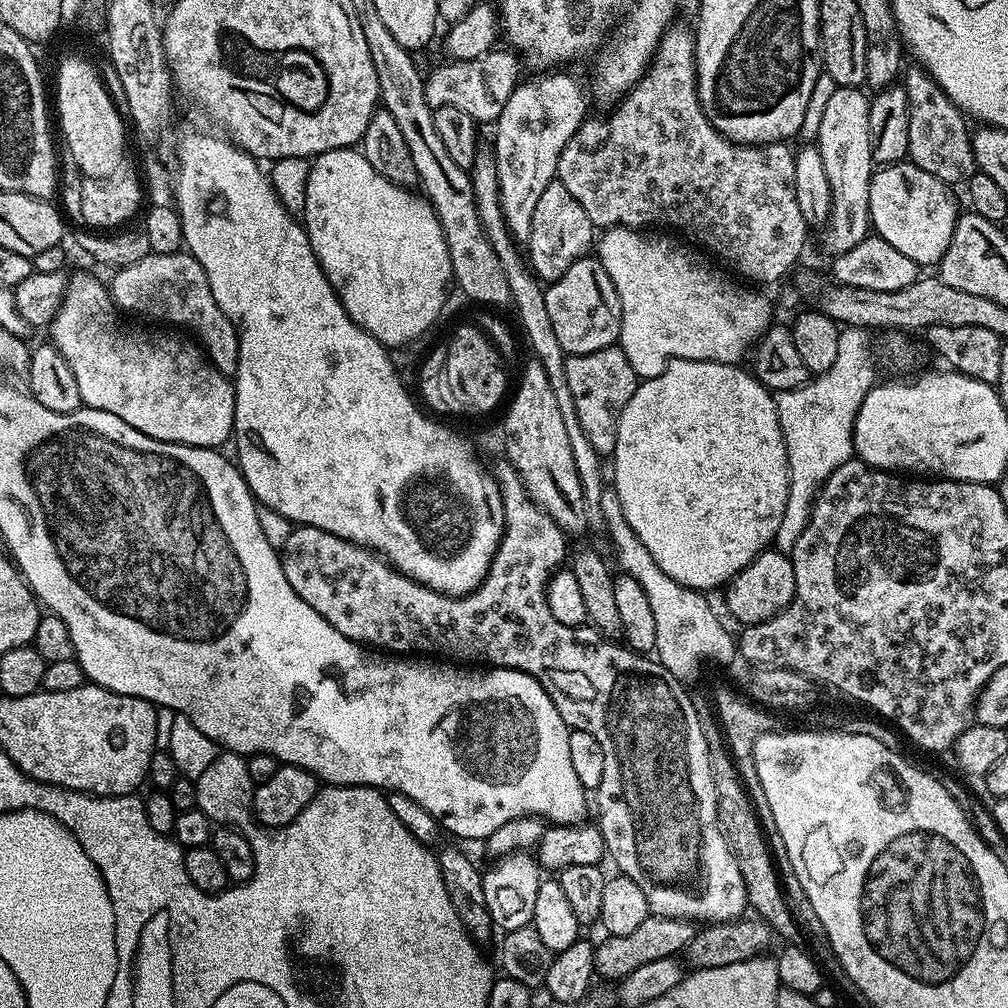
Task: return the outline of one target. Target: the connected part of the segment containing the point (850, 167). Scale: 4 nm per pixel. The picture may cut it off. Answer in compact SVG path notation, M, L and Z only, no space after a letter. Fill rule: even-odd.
M837 87L822 110L822 122L818 131L818 147L826 166L826 178L832 194L838 198L870 198L870 184L874 171L872 149L874 147L874 124L868 121L868 100L859 87Z

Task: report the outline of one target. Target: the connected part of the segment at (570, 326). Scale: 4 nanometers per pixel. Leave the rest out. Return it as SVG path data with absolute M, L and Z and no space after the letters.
M583 256L562 278L551 281L544 289L546 314L550 318L551 339L557 340L559 351L568 356L586 356L613 347L620 339L622 306L618 290L599 258Z

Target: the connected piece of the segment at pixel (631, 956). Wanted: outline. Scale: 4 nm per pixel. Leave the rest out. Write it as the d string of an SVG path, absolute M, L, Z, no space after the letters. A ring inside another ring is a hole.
M650 914L646 922L642 926L638 926L638 930L634 930L634 934L626 934L625 936L605 935L604 941L600 945L598 943L595 945L592 954L592 967L595 975L597 977L605 976L612 982L619 982L636 967L642 966L643 963L654 962L656 959L679 957L680 951L688 943L691 945L697 939L698 931L696 932L695 927L697 928L697 925L691 919Z

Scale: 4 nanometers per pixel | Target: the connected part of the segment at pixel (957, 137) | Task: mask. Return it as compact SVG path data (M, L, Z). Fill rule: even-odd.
M923 74L912 85L907 85L906 100L910 105L910 146L908 156L911 163L918 165L926 174L934 174L942 183L955 186L959 182L967 182L978 169L976 159L972 150L972 137L970 127L966 121L965 113L961 112L958 105L951 99L946 90L940 83L937 83L931 75Z

